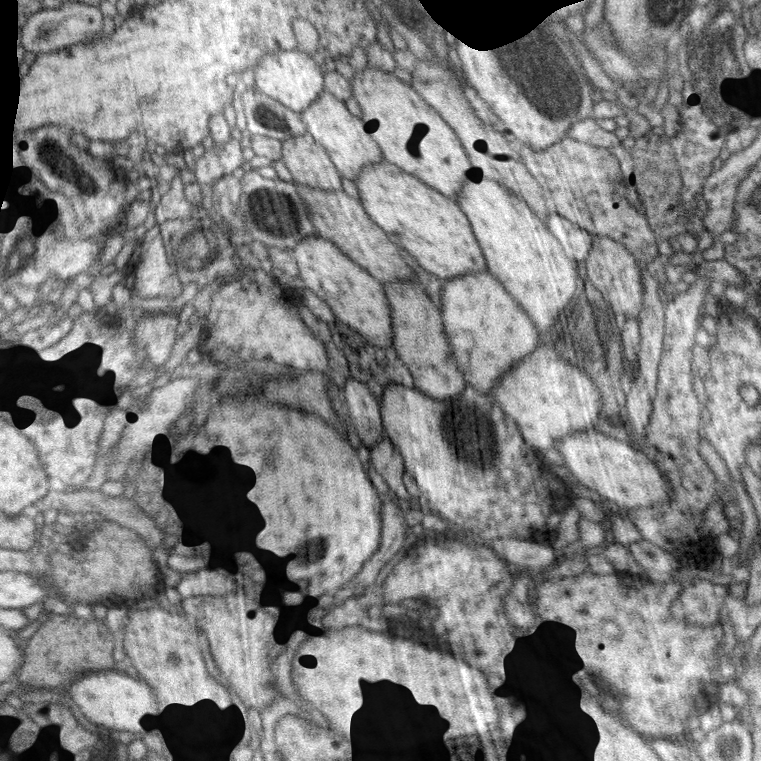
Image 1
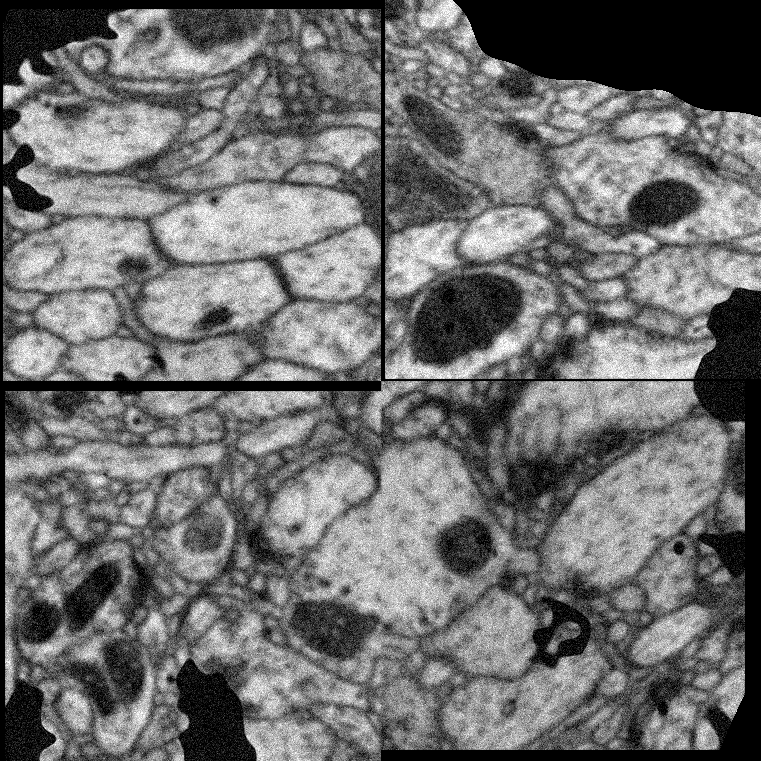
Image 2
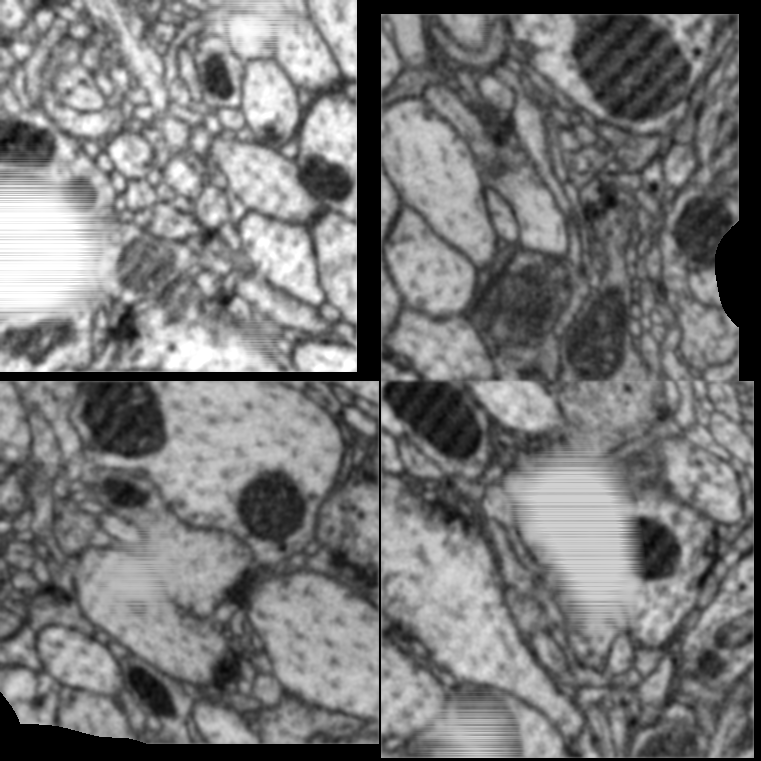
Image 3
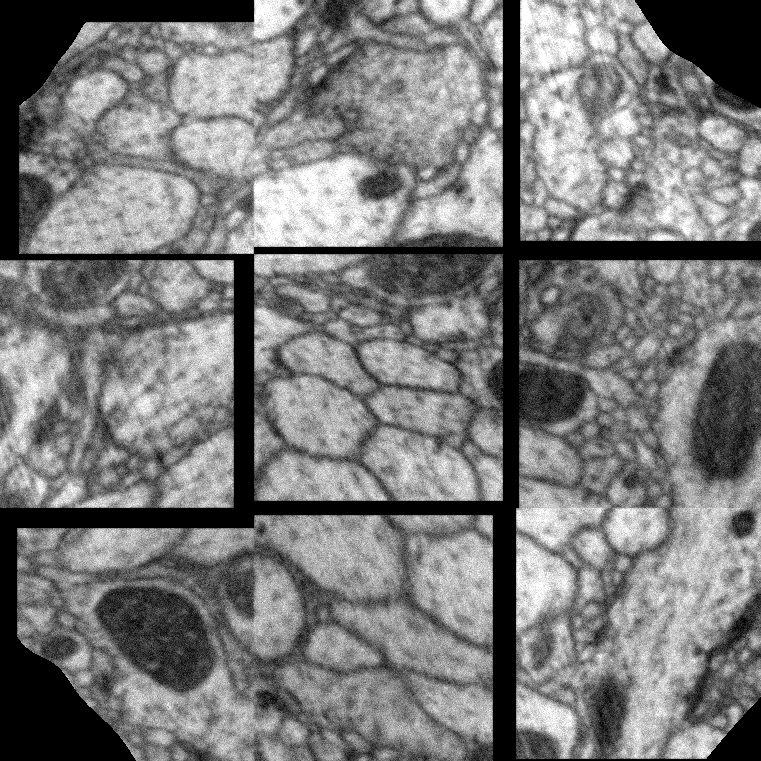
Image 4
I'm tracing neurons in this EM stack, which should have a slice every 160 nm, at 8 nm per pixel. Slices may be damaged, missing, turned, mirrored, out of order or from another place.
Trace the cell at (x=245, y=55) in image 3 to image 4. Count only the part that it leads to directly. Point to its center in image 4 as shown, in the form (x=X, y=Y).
(x=641, y=524)

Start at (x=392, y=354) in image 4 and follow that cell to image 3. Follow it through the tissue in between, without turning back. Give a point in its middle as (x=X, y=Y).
(x=283, y=255)

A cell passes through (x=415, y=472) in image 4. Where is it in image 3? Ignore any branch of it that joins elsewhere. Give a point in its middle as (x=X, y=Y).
(x=339, y=154)

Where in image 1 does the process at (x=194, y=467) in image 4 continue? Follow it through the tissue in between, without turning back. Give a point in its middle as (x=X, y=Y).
(x=547, y=399)

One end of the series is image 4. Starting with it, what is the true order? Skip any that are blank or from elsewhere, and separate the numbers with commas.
4, 1, 2, 3

